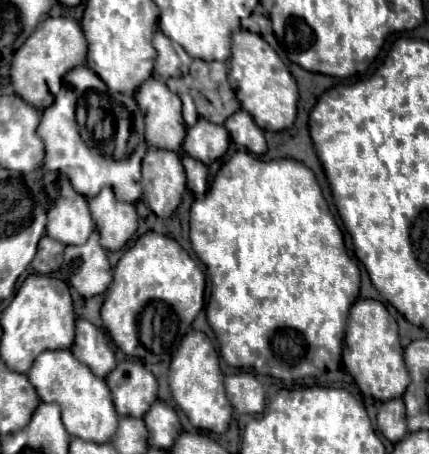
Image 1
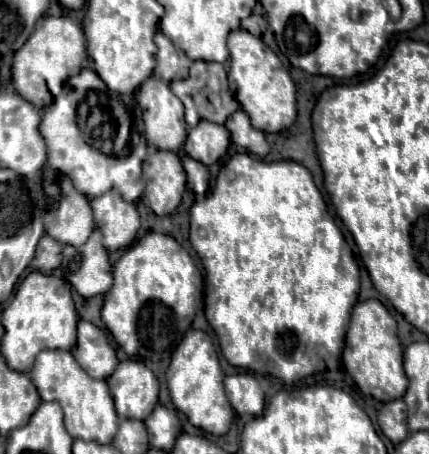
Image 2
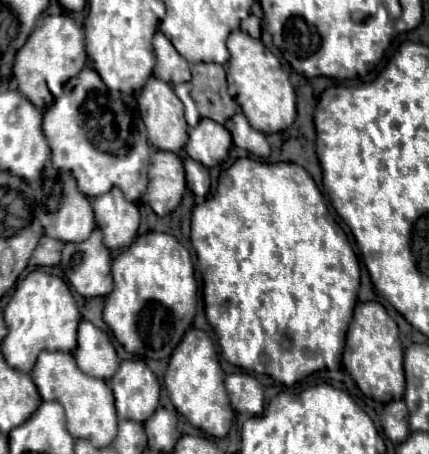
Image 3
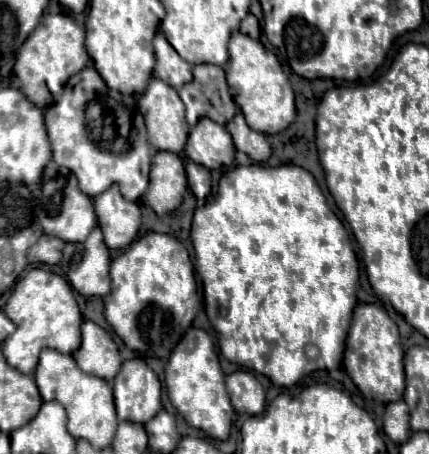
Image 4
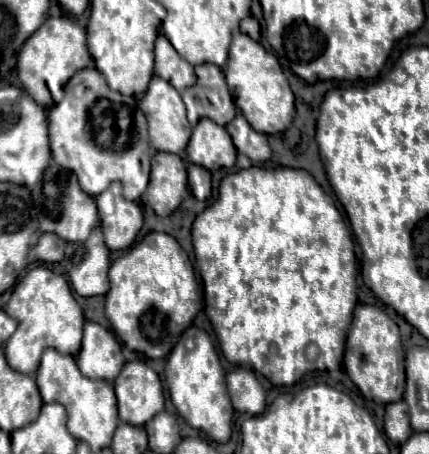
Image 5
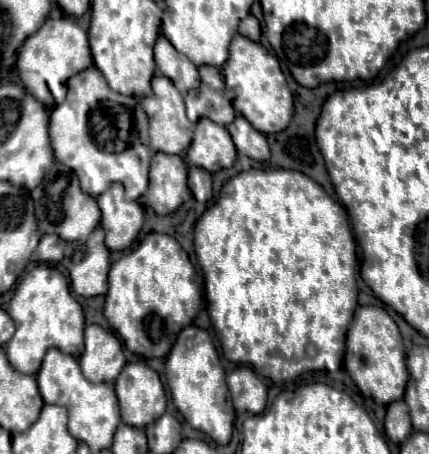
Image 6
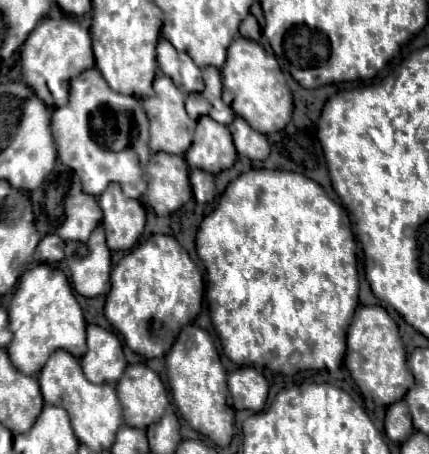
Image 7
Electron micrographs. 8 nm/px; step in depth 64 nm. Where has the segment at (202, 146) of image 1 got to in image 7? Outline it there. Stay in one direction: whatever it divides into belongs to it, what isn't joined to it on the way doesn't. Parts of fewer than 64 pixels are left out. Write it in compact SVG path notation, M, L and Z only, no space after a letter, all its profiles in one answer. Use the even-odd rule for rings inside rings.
M202 116L196 126L194 142L186 152L190 168L202 168L210 174L218 174L230 168L236 160L236 148L232 144L230 130L208 116Z

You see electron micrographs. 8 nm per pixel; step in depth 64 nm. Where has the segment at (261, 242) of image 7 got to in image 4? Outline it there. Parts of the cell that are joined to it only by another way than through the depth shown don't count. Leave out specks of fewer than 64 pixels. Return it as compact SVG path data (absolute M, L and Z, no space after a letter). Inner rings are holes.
M248 164L248 166L236 166L232 170L228 170L218 184L218 196L212 202L206 202L202 208L196 208L194 218L192 218L192 244L194 244L194 252L196 252L196 272L202 278L202 286L204 286L204 300L206 300L206 314L210 324L214 326L216 334L218 334L218 346L222 356L238 366L244 366L248 370L260 372L264 376L268 376L274 384L278 386L294 386L302 376L314 372L314 370L328 370L328 366L332 366L334 370L340 368L342 364L342 352L344 352L344 340L348 334L348 326L352 320L352 310L357 304L358 290L358 259L346 228L342 226L342 222L336 218L336 214L330 210L322 190L318 188L314 176L294 164L282 164L276 168L268 168L268 166L260 166L260 164Z

